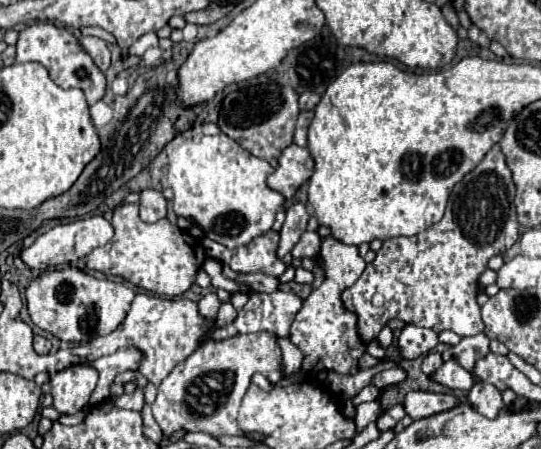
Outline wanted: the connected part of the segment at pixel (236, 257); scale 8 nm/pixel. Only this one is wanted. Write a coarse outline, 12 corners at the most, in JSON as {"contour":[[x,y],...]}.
{"contour":[[279,232],[229,250],[203,238],[207,256],[239,274],[279,278],[287,268],[277,256]]}

